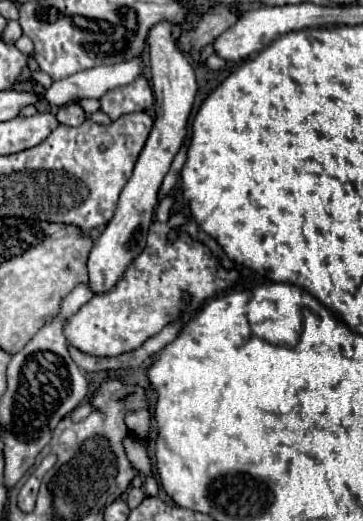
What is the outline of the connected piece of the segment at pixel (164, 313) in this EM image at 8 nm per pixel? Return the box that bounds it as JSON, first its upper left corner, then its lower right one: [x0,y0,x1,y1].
[64,214,236,358]

